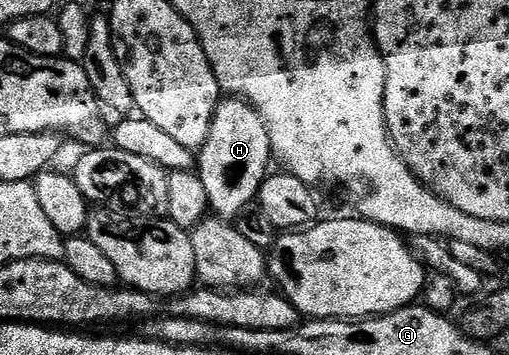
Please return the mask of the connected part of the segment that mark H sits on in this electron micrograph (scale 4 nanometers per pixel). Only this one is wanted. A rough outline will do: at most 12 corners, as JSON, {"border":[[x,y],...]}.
{"border":[[213,111],[196,174],[209,211],[236,220],[270,174],[263,117]]}

